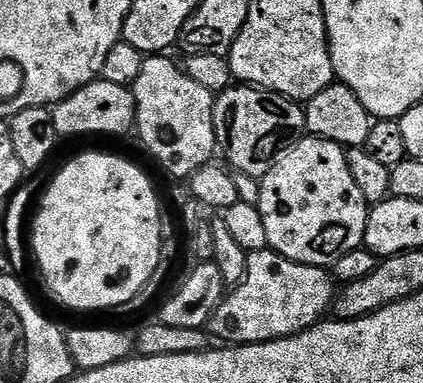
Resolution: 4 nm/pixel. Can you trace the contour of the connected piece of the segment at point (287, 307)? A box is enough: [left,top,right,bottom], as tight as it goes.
[206,250,337,346]

